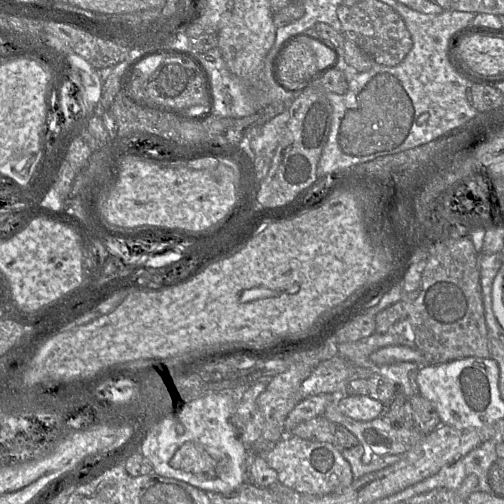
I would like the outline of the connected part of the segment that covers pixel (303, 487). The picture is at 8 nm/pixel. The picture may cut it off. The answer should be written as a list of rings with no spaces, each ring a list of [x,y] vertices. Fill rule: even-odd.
[[[288,434],[263,452],[268,465],[278,474],[278,482],[300,493],[326,495],[347,488],[354,481],[348,461],[336,444],[311,441]]]

